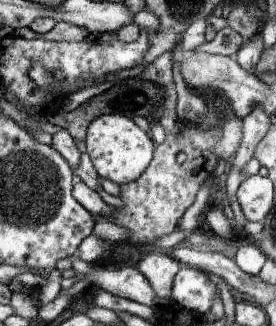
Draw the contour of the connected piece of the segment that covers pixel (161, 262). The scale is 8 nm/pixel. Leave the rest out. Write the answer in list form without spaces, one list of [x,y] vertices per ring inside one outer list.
[[[166,253],[148,254],[137,268],[150,282],[155,294],[160,299],[168,299],[172,295],[173,281],[182,266]]]

